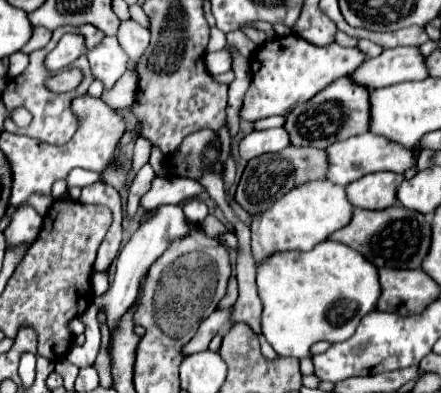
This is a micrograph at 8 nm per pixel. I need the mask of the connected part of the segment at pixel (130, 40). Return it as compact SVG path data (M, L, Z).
M122 20L118 26L118 32L116 32L116 38L118 38L120 46L124 48L124 52L130 56L130 60L136 62L144 54L146 46L150 42L150 30L140 26L134 20Z

